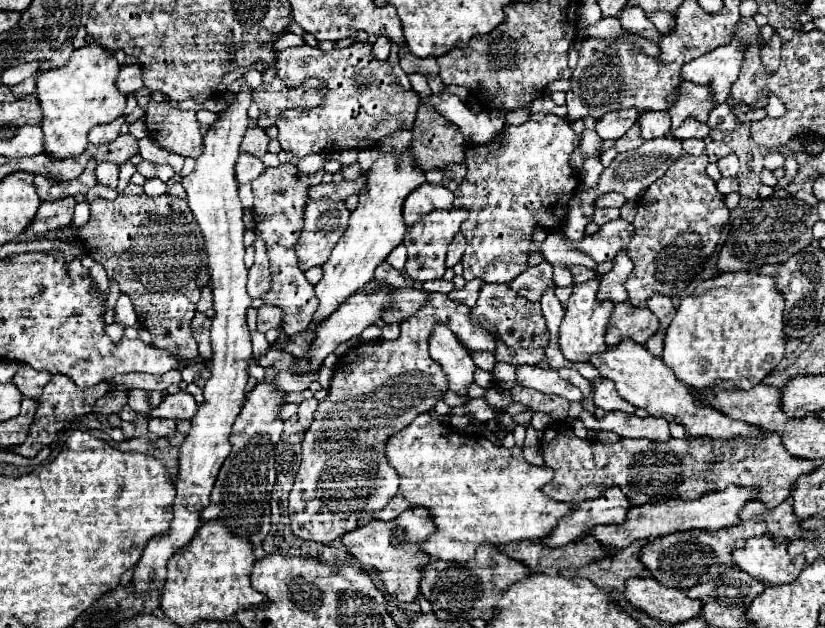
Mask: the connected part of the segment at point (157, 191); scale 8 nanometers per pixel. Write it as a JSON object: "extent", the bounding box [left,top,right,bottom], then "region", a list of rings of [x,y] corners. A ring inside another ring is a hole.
{"extent":[142,179,166,197],"region":[[[146,179],[146,183],[144,183],[142,189],[144,189],[144,193],[148,197],[160,197],[160,195],[166,193],[166,183],[160,181],[160,179]]]}

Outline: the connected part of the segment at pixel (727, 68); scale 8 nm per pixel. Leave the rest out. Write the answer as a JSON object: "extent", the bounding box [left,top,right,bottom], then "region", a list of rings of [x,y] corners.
{"extent":[682,39,744,103],"region":[[[730,39],[726,45],[720,45],[714,51],[702,55],[700,59],[688,63],[682,75],[692,83],[712,87],[716,103],[724,103],[740,71],[742,53],[744,53],[744,43],[740,39]]]}

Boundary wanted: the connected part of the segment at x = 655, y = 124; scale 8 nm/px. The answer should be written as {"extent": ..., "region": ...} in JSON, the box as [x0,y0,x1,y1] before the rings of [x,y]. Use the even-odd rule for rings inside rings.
{"extent":[638,111,670,139],"region":[[[646,111],[638,115],[640,135],[642,139],[656,139],[664,137],[670,131],[670,113],[668,111]]]}

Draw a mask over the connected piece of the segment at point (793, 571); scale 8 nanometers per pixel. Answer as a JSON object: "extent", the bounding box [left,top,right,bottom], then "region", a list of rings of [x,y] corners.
{"extent":[732,535,806,585],"region":[[[770,535],[754,537],[748,539],[744,549],[732,551],[732,561],[742,571],[746,571],[748,575],[752,575],[754,579],[766,585],[792,583],[806,567],[806,561],[802,555],[790,557],[786,547],[788,543],[776,547]]]}

